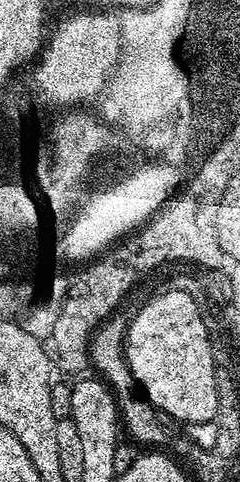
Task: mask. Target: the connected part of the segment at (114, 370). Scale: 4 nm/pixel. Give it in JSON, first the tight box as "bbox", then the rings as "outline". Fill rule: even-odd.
{"bbox":[90,315,179,447],"outline":[[[112,315],[95,330],[90,342],[91,365],[96,369],[98,376],[109,386],[115,394],[115,404],[119,406],[119,420],[126,436],[132,442],[143,447],[167,447],[163,445],[175,445],[179,437],[175,434],[176,426],[170,420],[164,419],[159,410],[147,399],[147,394],[139,387],[130,363],[127,362],[127,327],[128,318],[120,315]]]}

